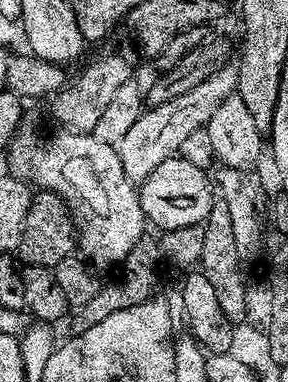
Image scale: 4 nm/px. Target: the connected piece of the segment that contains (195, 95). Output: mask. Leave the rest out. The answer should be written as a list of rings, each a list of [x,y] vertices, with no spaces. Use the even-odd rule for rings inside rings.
[[[234,62],[223,64],[217,73],[213,73],[201,85],[197,85],[189,93],[181,93],[181,97],[173,97],[156,107],[147,107],[137,121],[121,137],[117,150],[121,157],[121,169],[125,169],[125,177],[136,185],[143,183],[161,161],[179,155],[179,146],[189,133],[206,128],[209,117],[213,117],[213,109],[221,105],[230,95],[236,92],[239,85],[239,69]]]

